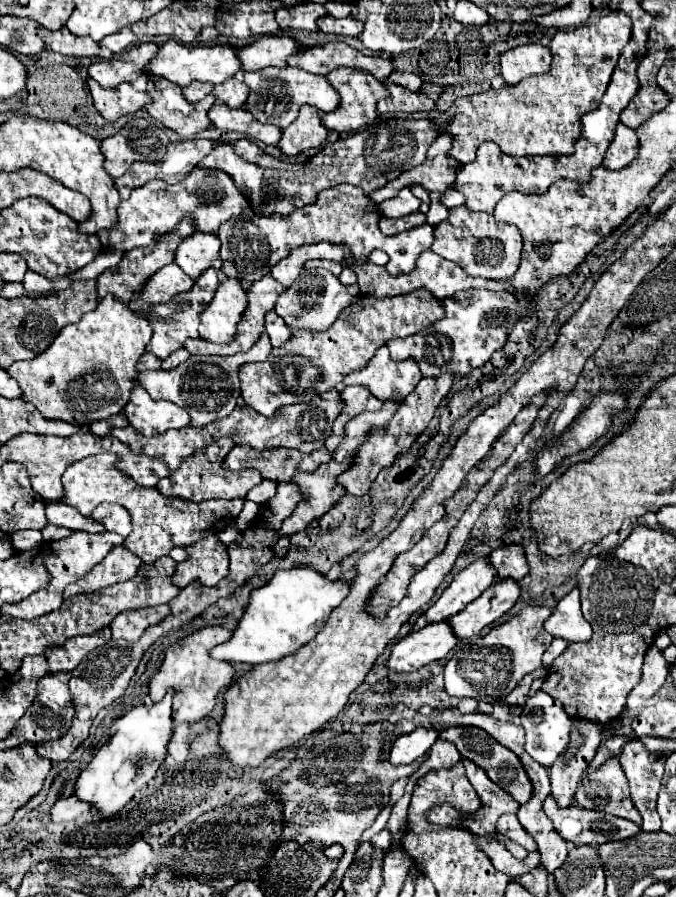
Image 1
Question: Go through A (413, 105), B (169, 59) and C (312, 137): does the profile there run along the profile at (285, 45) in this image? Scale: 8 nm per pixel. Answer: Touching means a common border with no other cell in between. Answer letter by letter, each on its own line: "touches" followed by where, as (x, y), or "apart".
A: apart
B: touches (240, 60)
C: apart

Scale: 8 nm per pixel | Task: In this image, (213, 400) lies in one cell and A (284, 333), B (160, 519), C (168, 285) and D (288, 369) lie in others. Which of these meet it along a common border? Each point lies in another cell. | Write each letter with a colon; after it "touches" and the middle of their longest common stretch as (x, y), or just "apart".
A: touches (269, 338)
B: apart
C: apart
D: touches (249, 362)

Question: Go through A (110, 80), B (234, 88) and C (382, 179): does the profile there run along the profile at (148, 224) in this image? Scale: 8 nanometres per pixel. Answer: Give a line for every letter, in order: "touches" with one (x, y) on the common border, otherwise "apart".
A: apart
B: apart
C: touches (234, 182)

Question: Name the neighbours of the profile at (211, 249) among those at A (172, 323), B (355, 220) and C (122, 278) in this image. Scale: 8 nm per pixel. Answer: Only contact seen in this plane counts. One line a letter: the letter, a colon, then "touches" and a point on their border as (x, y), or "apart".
A: touches (205, 270)
B: touches (219, 251)
C: touches (178, 245)

